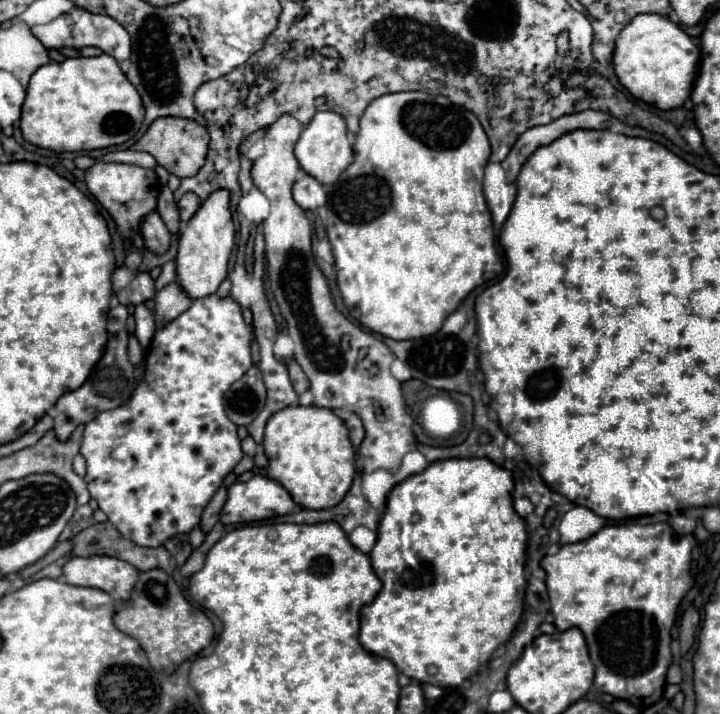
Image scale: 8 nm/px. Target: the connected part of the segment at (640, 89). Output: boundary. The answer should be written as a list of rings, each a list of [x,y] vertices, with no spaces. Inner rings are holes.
[[[657,13],[637,15],[617,37],[613,65],[619,83],[629,93],[659,109],[677,109],[691,95],[699,71],[699,45],[669,17]]]

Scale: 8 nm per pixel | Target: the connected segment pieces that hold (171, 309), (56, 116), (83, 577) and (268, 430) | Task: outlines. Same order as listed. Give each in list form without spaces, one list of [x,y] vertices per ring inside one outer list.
[[[173,281],[165,285],[161,291],[157,291],[153,301],[155,301],[155,323],[161,327],[173,317],[181,315],[185,309],[189,309],[193,299],[181,289],[177,281]]]
[[[111,55],[69,57],[41,65],[29,81],[21,113],[23,139],[51,151],[91,151],[129,141],[143,123],[145,109]]]
[[[71,557],[63,565],[63,579],[69,585],[97,587],[117,601],[127,601],[137,583],[139,571],[115,557]]]
[[[291,405],[291,407],[285,407],[285,409],[277,411],[267,421],[262,445],[265,455],[269,459],[267,475],[273,481],[281,483],[291,493],[293,501],[297,501],[305,509],[329,509],[329,507],[337,505],[345,497],[345,493],[349,491],[349,487],[353,483],[353,477],[355,477],[355,449],[349,441],[349,431],[347,431],[343,419],[339,419],[329,409],[303,407],[303,405],[293,407]]]

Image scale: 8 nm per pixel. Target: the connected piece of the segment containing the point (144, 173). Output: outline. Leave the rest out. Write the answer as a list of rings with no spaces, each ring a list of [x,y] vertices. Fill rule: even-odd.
[[[97,161],[93,167],[85,171],[85,185],[89,193],[109,211],[119,233],[125,237],[127,245],[129,245],[129,237],[135,231],[139,231],[141,219],[157,209],[157,193],[161,189],[153,169],[145,169],[129,163],[105,163],[105,161]]]

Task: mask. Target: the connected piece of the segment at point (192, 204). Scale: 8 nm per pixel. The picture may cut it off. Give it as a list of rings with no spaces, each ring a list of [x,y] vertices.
[[[185,193],[179,199],[179,217],[181,217],[181,223],[187,223],[195,215],[199,205],[201,205],[201,199],[195,193]]]

